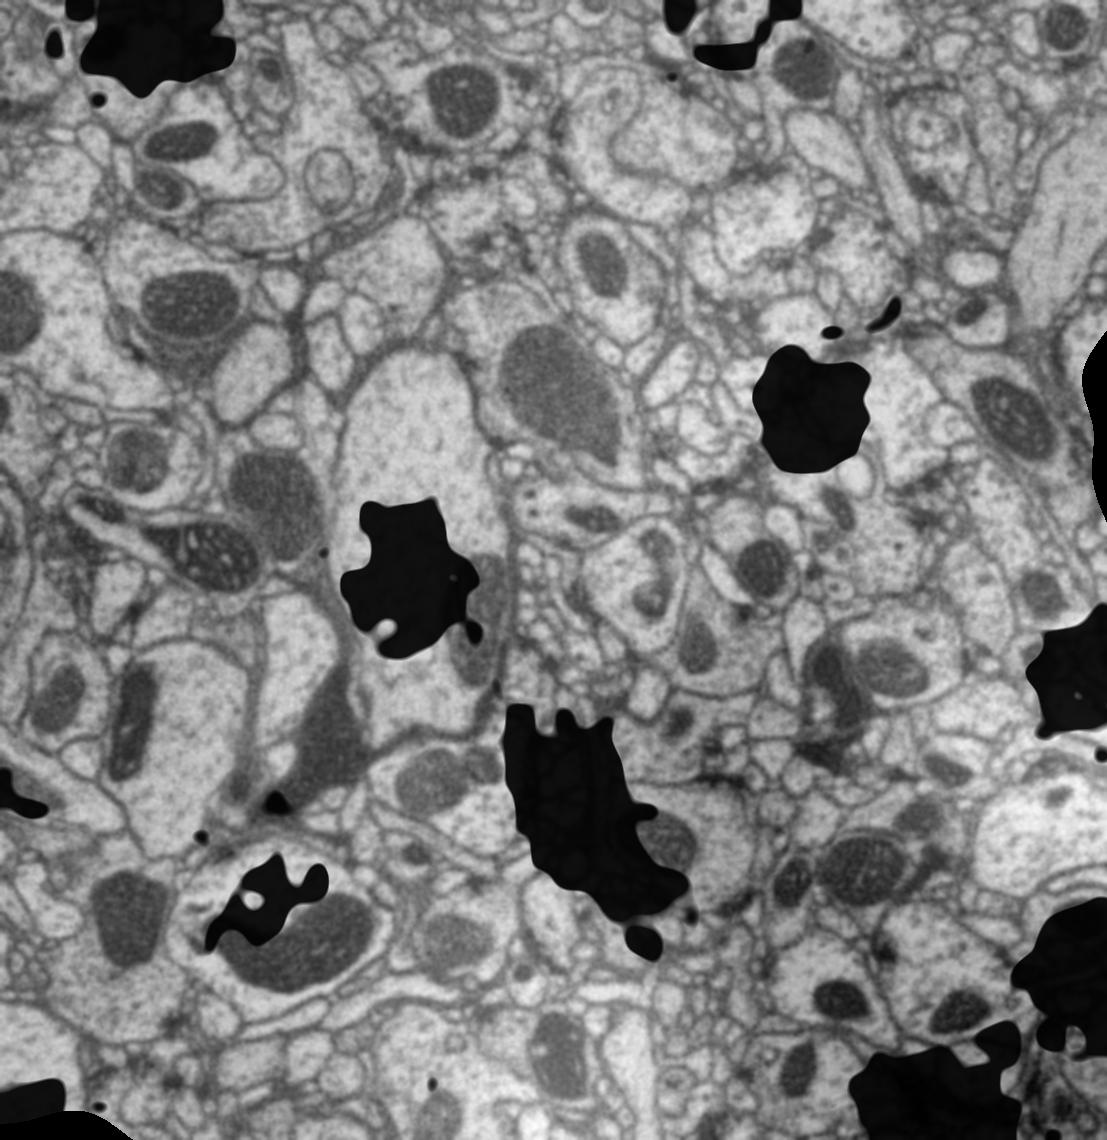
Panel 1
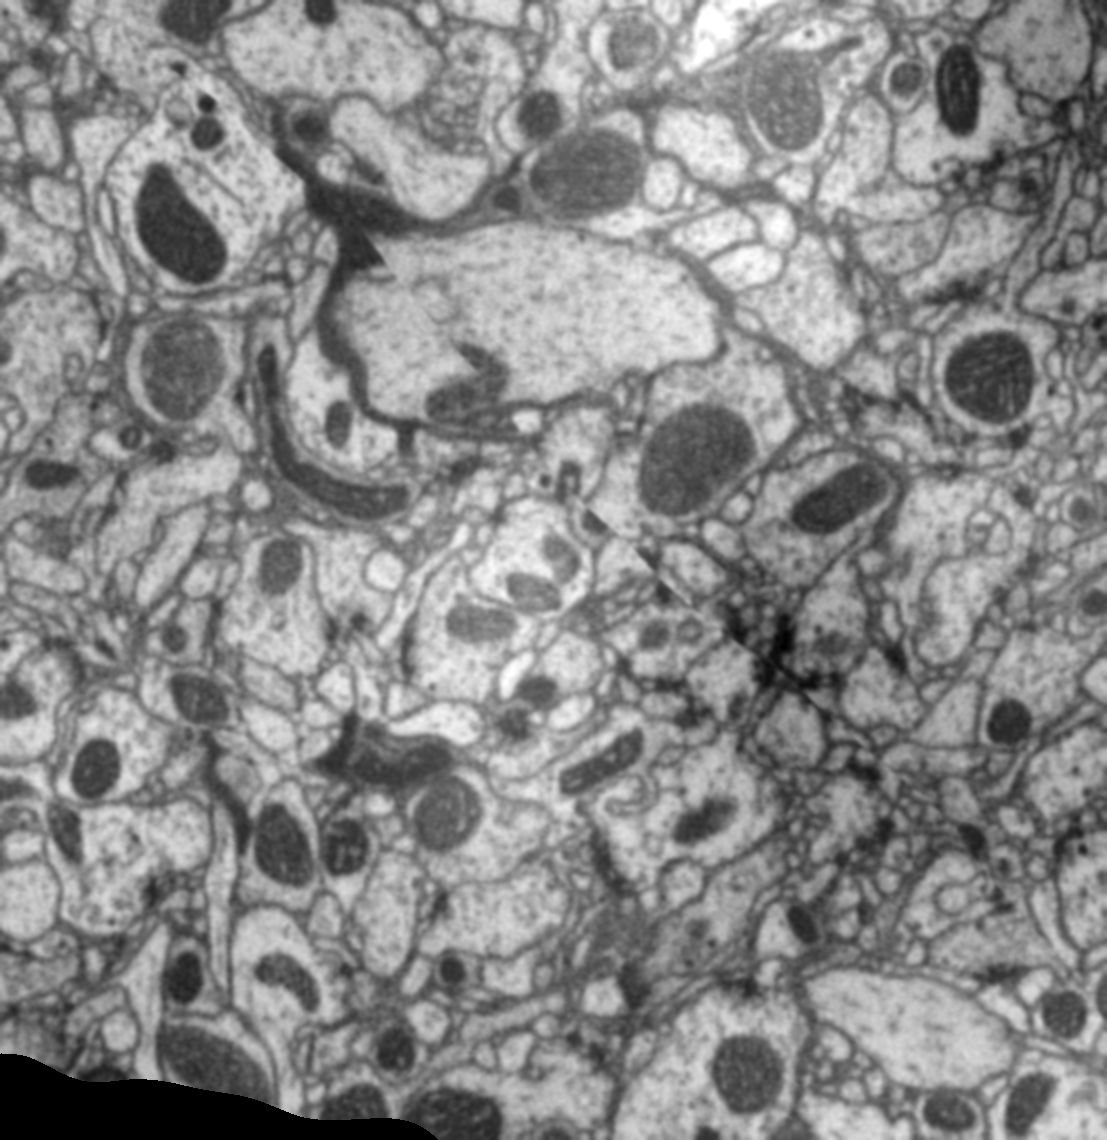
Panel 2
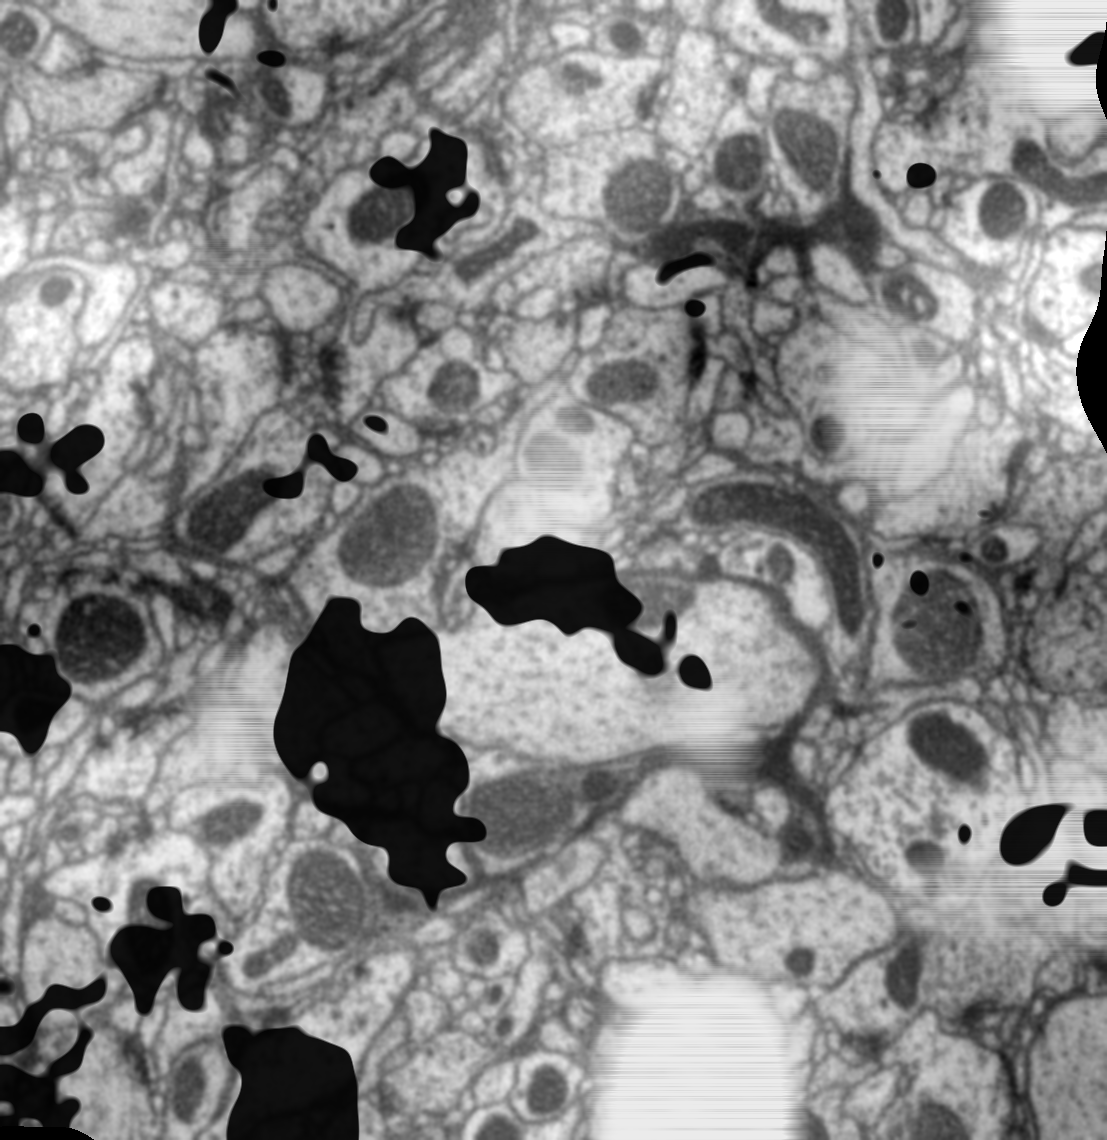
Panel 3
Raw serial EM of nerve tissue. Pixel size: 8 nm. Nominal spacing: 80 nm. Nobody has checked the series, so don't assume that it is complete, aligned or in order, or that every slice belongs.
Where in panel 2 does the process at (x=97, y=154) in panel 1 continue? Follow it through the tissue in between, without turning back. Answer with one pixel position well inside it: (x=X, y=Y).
(x=975, y=8)

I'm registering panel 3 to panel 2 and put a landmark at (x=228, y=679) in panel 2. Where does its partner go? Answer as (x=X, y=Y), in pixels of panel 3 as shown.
(x=875, y=314)

